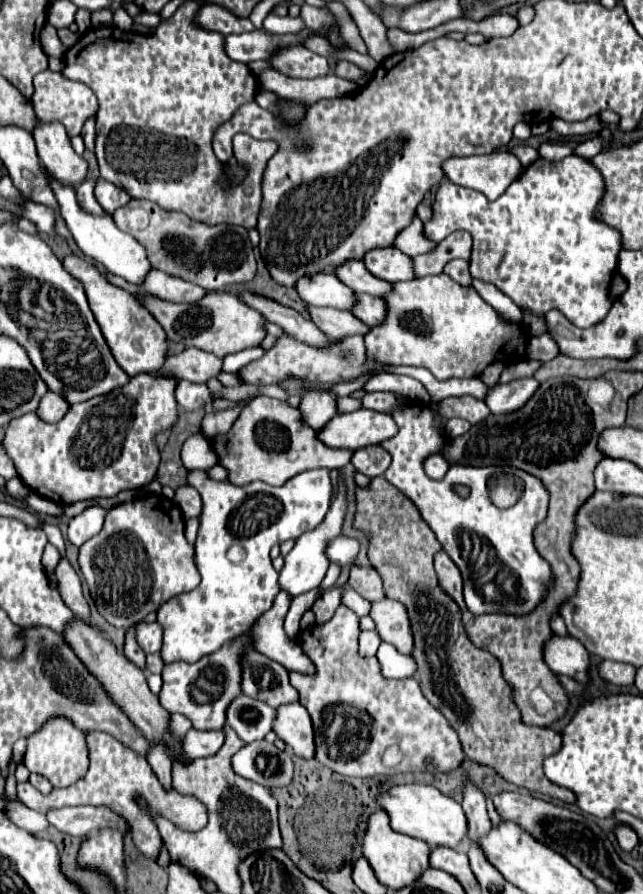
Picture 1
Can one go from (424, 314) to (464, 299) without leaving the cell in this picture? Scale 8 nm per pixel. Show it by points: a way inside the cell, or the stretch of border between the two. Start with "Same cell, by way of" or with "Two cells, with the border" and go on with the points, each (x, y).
Same cell, by way of (442, 299)

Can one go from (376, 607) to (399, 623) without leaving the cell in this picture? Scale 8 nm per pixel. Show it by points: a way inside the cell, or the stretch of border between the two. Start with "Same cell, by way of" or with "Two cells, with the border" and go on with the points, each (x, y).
Same cell, by way of (389, 610)

